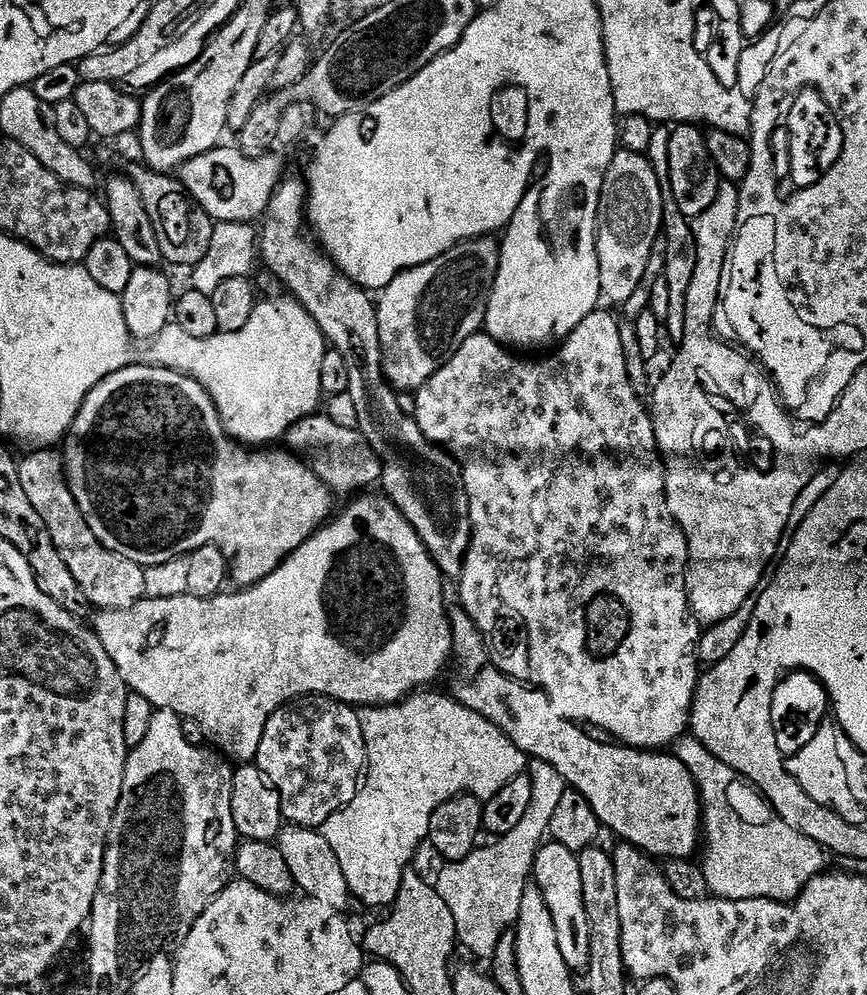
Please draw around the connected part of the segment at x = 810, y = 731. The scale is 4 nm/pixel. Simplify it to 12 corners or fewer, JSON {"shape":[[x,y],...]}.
{"shape":[[794,671],[770,694],[771,759],[791,760],[826,726],[818,677]]}

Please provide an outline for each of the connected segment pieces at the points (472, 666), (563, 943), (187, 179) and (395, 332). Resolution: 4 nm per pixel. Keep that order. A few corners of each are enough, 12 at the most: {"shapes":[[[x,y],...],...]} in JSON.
{"shapes":[[[451,609],[453,700],[550,762],[623,843],[688,860],[700,790],[664,750],[594,742],[503,676]],[[548,842],[532,863],[566,966],[590,962],[579,855]],[[217,146],[178,169],[213,221],[267,213],[284,164]],[[464,240],[379,293],[380,365],[415,393],[481,331],[500,244]]]}

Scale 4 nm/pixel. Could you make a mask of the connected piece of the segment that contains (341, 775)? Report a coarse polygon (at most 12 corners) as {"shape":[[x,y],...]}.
{"shape":[[288,701],[255,767],[285,821],[319,829],[360,791],[360,713]]}

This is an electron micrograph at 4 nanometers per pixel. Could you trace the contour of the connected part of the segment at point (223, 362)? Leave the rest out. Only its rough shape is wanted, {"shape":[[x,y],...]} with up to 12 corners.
{"shape":[[295,298],[237,332],[151,341],[210,394],[233,440],[268,446],[320,408],[326,341]]}

